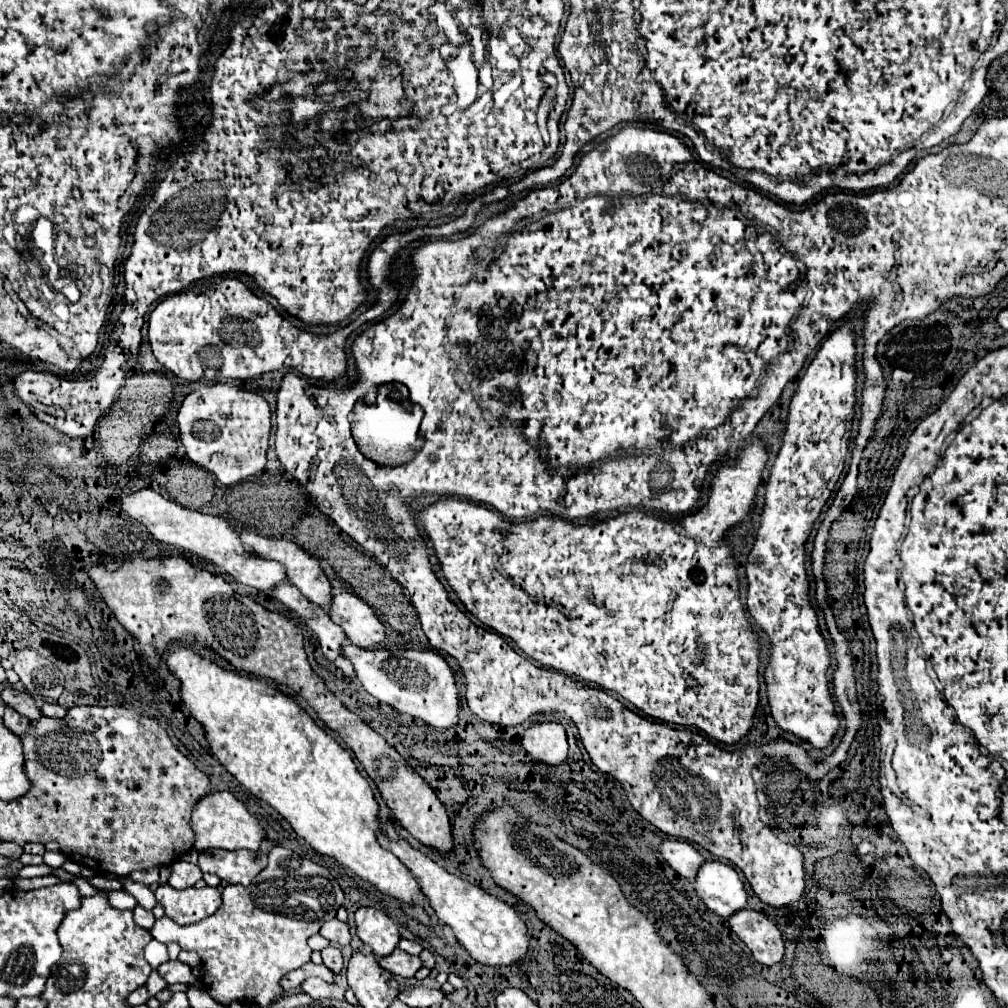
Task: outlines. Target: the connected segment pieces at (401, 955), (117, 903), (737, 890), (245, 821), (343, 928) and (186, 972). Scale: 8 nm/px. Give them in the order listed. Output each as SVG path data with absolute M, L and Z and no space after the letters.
M396 948L390 956L380 958L378 964L390 974L402 976L402 978L414 978L414 974L422 968L422 960L418 956L412 956L400 948Z
M119 892L118 894L108 894L111 906L120 910L133 910L137 905L137 900L130 894Z
M706 860L694 880L698 898L718 916L728 918L748 902L746 888L738 872L720 860Z
M216 792L204 796L192 814L192 830L196 832L194 848L198 852L208 848L224 848L224 850L252 850L256 852L260 848L260 842L266 838L266 832L262 830L258 818L246 810L246 806L236 800L230 792Z
M334 918L330 922L324 922L322 928L320 928L320 934L336 946L350 944L350 928L348 928L346 922L340 922L338 918Z
M168 960L164 964L158 966L160 976L168 982L168 984L176 984L176 982L184 982L184 984L194 984L194 976L188 964L182 964L180 960Z

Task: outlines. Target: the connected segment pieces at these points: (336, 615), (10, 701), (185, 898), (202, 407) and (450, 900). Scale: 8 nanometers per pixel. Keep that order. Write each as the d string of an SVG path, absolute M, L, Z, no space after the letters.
M350 592L334 596L328 614L338 626L344 628L350 644L354 646L370 648L382 644L386 638L386 626L380 622L372 606Z
M6 688L6 690L2 690L2 700L6 702L6 706L10 706L16 712L24 714L32 722L42 718L42 712L40 712L36 700L26 692L18 692L16 688Z
M168 884L156 890L158 902L162 902L166 916L178 924L194 924L202 918L208 918L220 908L222 894L218 888L192 888L192 890L174 890Z
M220 382L210 386L204 384L182 402L178 412L180 442L194 464L212 472L224 486L234 486L240 480L264 470L272 426L270 418L270 406L260 394Z
M380 832L378 842L382 848L396 854L396 858L414 874L414 878L420 884L422 894L428 898L436 916L446 926L452 928L460 946L476 962L486 964L486 966L508 966L508 964L518 962L520 958L526 956L526 952L528 952L526 926L508 904L500 902L496 896L486 894L476 884L470 884L468 880L462 880L454 874L448 874L442 866L432 862L428 856L424 856L420 850L416 850L404 838L394 840L386 832Z

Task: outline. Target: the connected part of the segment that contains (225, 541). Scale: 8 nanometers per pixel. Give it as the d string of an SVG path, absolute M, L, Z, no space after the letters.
M142 488L132 496L122 496L120 504L122 504L122 510L128 516L142 522L156 540L162 540L164 544L194 552L196 556L204 558L206 562L214 564L216 568L228 572L240 584L256 586L256 590L262 590L262 592L272 592L280 582L288 580L282 564L248 554L240 542L238 532L234 532L224 518L208 516L198 510L188 510L188 508L160 496L152 488Z

